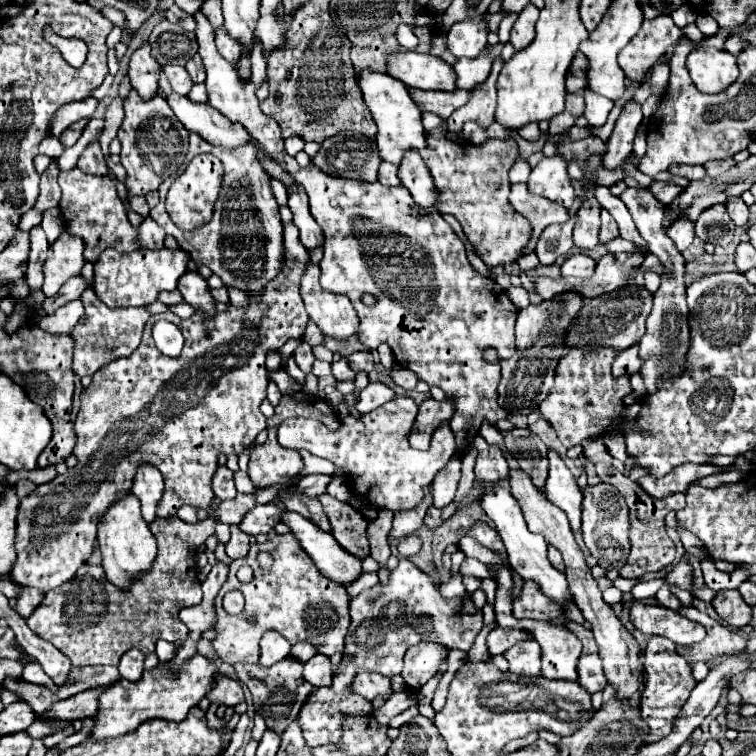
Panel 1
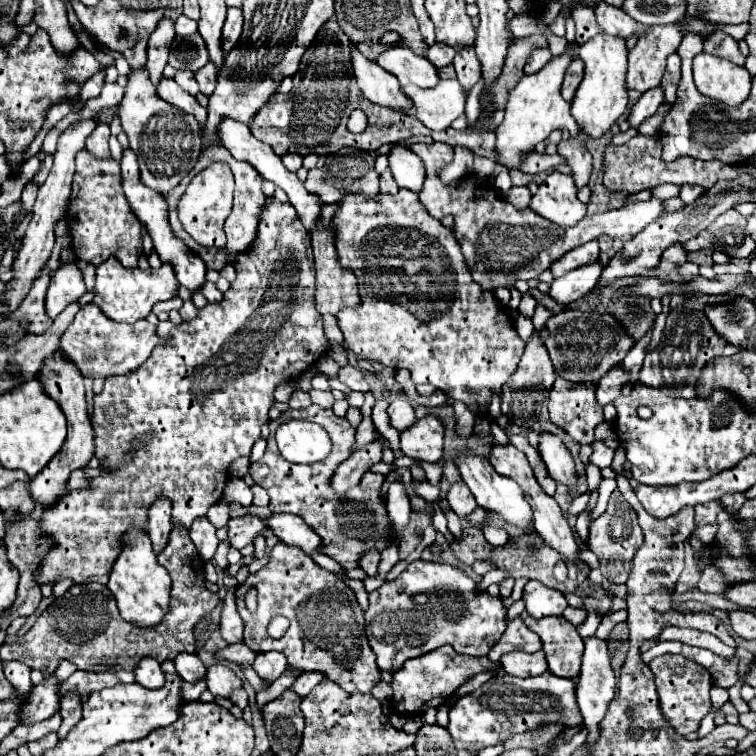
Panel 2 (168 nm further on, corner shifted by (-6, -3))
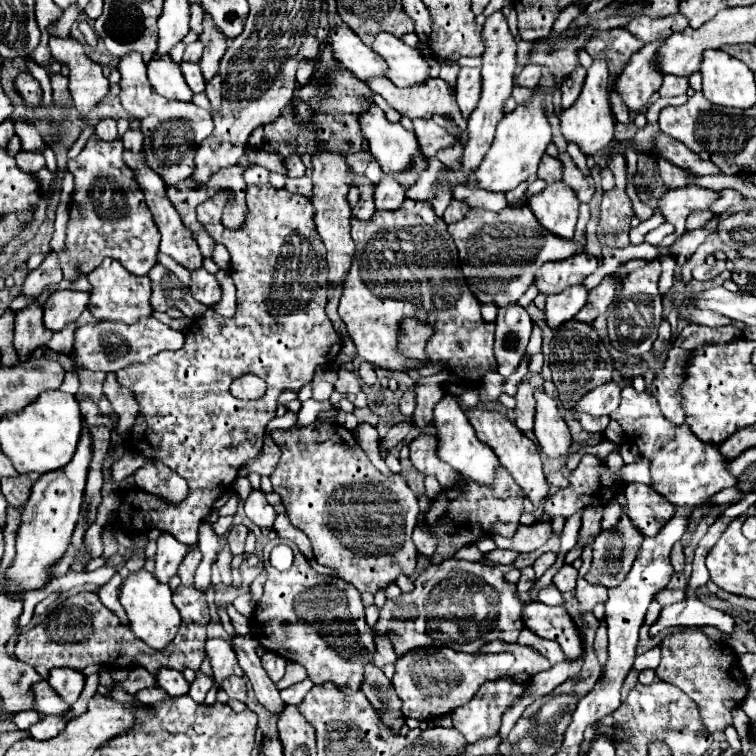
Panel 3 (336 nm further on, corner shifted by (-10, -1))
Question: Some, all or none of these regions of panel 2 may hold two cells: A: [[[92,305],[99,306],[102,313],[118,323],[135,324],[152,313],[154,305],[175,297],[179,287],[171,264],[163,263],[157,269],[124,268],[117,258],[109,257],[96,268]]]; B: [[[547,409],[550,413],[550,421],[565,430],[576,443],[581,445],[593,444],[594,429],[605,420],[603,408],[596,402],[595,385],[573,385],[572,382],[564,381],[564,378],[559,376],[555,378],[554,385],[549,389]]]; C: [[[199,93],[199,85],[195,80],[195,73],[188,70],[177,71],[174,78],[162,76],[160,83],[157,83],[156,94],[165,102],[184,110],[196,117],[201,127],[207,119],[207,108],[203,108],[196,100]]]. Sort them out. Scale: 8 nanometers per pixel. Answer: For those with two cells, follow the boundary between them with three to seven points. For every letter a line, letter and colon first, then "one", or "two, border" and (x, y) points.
A: one
B: one
C: two, border (174, 78), (181, 87), (194, 97)

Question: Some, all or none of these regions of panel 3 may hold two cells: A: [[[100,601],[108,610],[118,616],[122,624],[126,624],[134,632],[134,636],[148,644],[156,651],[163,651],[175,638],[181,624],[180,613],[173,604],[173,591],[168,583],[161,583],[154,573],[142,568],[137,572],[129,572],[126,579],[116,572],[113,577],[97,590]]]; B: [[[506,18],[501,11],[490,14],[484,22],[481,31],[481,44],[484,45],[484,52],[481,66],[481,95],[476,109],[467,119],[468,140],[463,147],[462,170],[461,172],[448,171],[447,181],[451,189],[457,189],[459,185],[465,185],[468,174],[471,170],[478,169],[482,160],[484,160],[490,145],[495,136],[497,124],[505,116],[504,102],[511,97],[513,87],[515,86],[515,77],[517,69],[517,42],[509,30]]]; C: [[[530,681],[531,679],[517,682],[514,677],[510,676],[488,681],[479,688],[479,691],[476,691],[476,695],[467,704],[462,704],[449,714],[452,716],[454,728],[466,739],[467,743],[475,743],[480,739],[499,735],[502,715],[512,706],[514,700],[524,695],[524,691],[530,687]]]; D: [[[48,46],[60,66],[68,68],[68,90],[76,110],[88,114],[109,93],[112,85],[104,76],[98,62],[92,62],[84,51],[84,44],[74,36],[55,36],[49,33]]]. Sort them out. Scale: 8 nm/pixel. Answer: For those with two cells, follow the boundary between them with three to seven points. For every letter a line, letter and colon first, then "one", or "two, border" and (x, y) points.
A: two, border (123, 579), (118, 588), (118, 600), (127, 615), (129, 625)
B: one
C: one
D: one

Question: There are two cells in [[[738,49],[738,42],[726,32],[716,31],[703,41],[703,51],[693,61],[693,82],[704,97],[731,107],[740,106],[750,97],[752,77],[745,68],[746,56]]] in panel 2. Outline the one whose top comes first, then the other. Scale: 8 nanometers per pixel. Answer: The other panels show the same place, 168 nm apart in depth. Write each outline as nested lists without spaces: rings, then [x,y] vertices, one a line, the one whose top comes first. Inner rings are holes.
[[[716,31],[708,37],[707,41],[703,41],[704,52],[729,59],[737,66],[745,67],[746,56],[738,49],[738,42],[726,32]]]
[[[700,52],[693,61],[693,82],[704,97],[737,107],[750,97],[752,77],[729,59]]]

